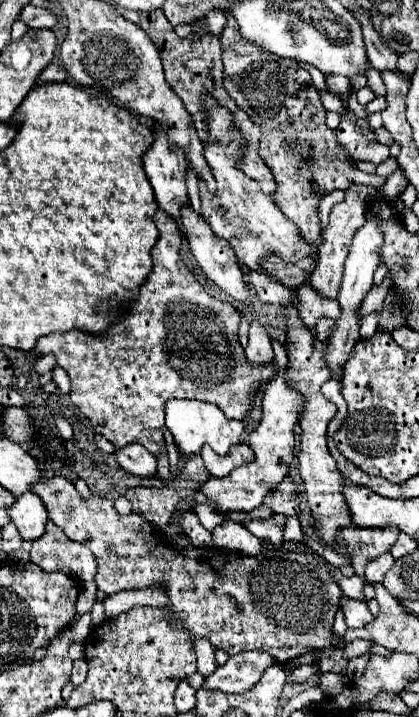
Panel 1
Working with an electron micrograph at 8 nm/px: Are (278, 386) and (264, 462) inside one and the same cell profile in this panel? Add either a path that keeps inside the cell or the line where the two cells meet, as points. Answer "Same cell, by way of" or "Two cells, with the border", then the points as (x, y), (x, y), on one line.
Same cell, by way of (264, 433)

